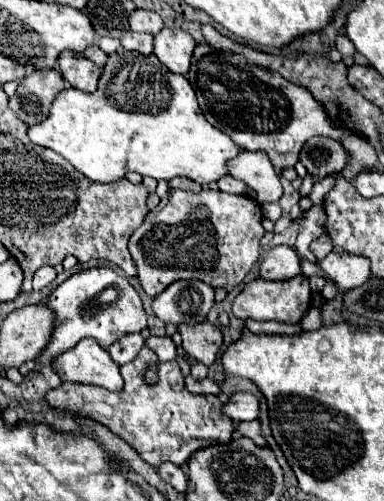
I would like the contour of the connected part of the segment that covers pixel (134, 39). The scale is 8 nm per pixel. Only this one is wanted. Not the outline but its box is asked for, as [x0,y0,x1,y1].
[120,30,152,54]

